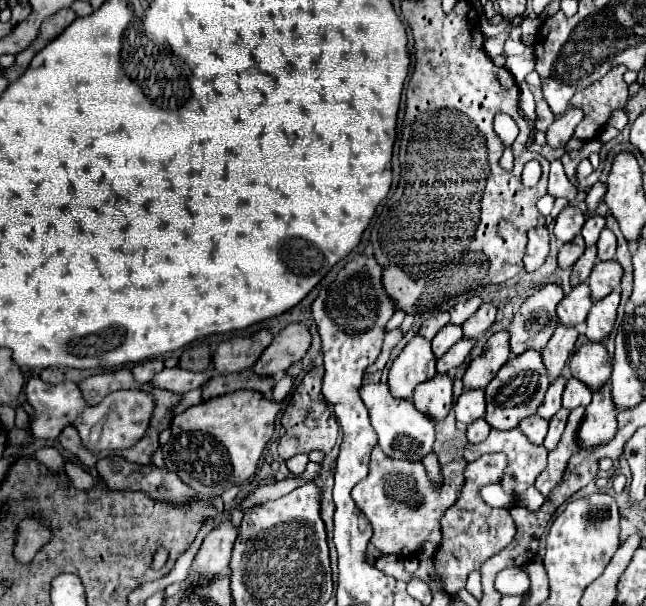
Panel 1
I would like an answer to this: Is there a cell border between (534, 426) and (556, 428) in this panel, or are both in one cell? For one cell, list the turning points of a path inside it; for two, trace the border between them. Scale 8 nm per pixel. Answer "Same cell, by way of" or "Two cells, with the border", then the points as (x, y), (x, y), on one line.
Two cells, with the border (543, 445), (549, 428), (549, 421)

